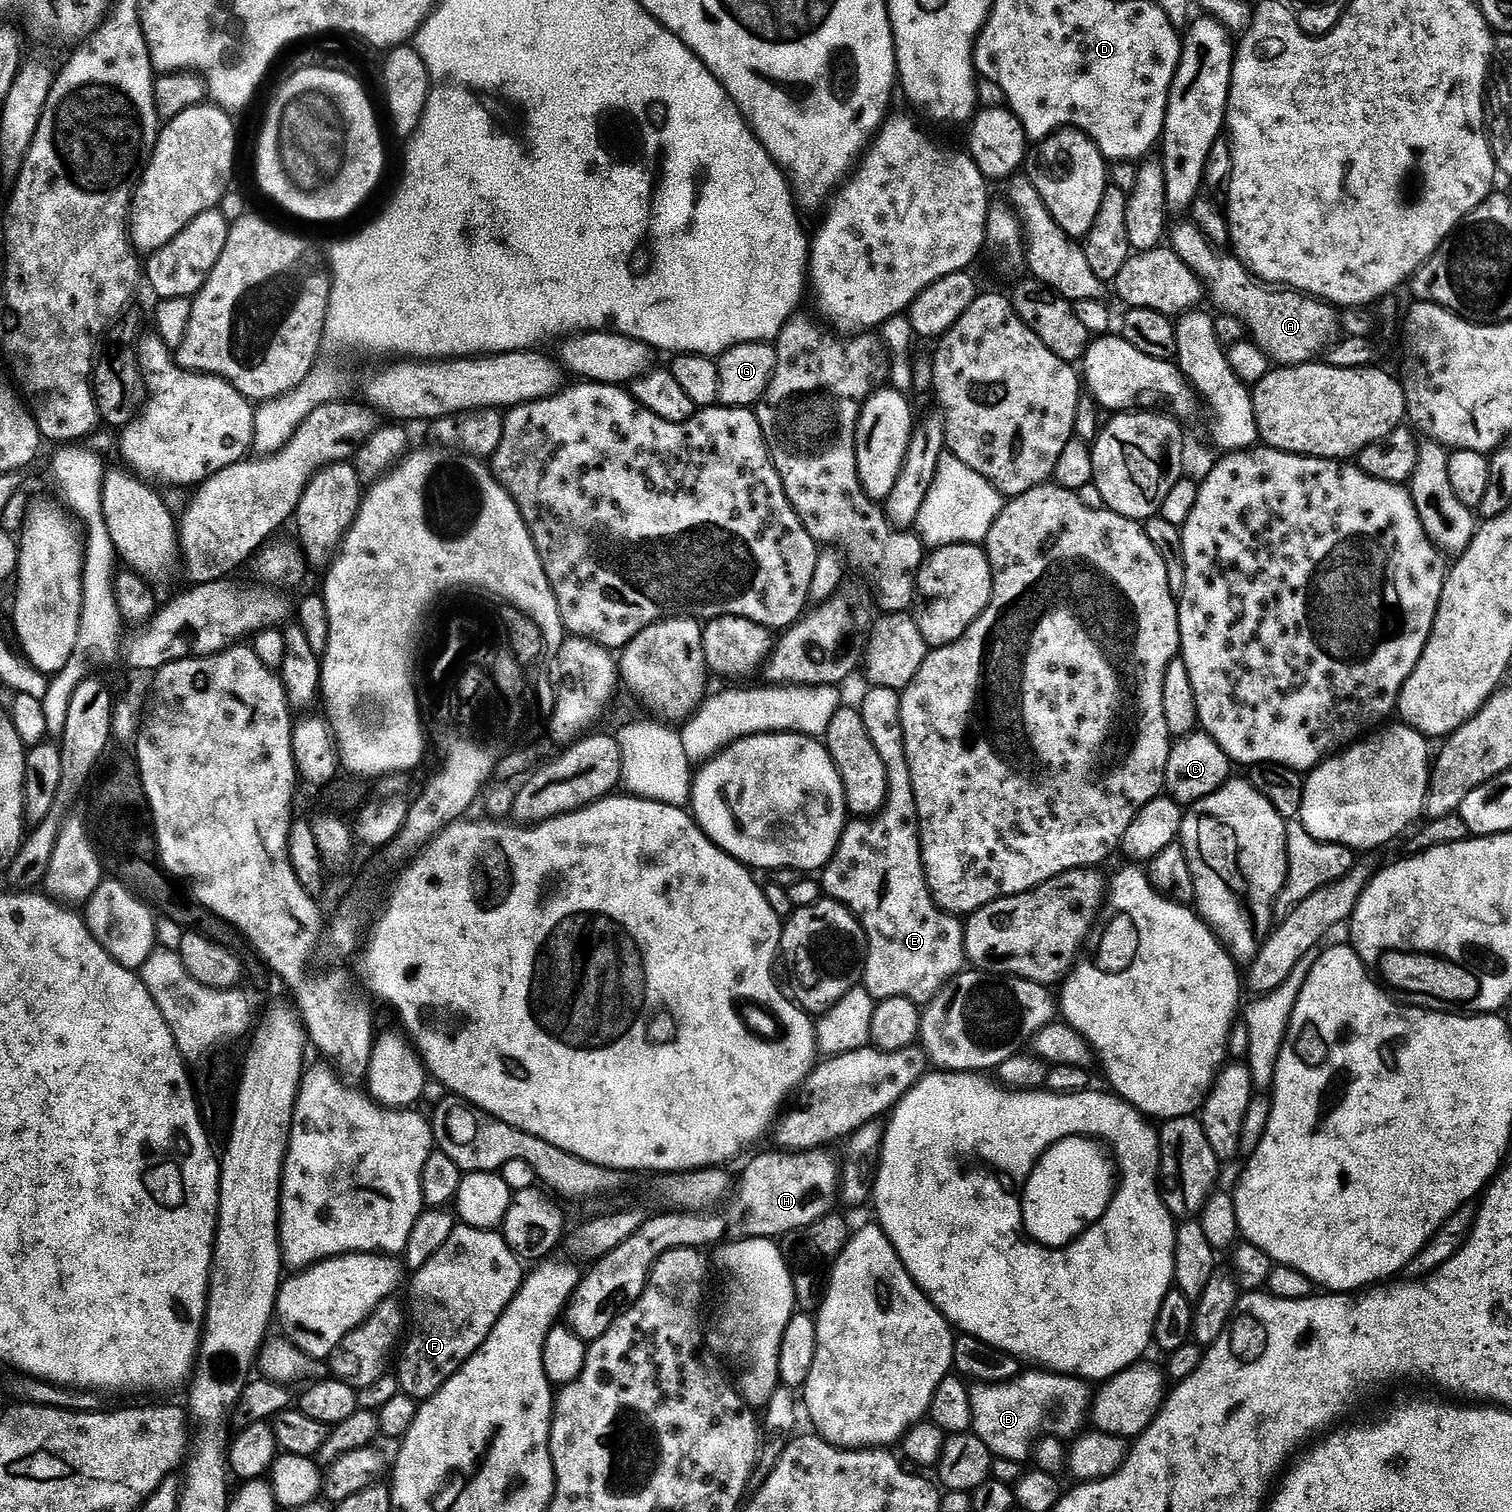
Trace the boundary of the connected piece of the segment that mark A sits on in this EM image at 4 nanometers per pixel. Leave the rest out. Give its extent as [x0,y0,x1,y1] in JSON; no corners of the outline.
[1171,218,1338,366]

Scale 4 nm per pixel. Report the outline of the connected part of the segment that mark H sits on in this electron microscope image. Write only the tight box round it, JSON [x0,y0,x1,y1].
[578,1150,838,1341]

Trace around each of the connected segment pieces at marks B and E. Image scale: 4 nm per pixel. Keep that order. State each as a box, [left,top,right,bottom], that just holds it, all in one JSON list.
[[971,1371,1090,1462],[822,687,966,1006]]

